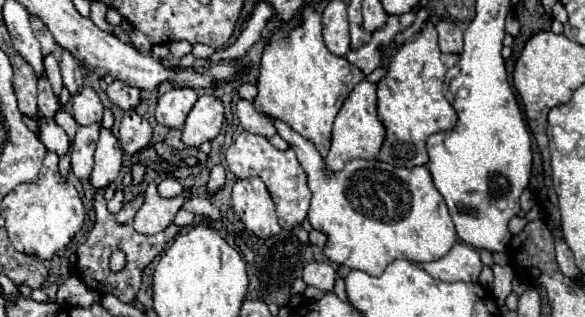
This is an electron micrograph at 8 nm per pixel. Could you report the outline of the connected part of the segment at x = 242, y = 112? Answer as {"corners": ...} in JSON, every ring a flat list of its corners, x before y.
{"corners":[[239,100,237,102,237,108,235,108,235,114,241,122,241,126,251,132,251,134,259,134,259,136,265,136,265,138,271,138,277,130,273,128,273,124,269,124,269,120,265,120,253,106,249,100]]}

